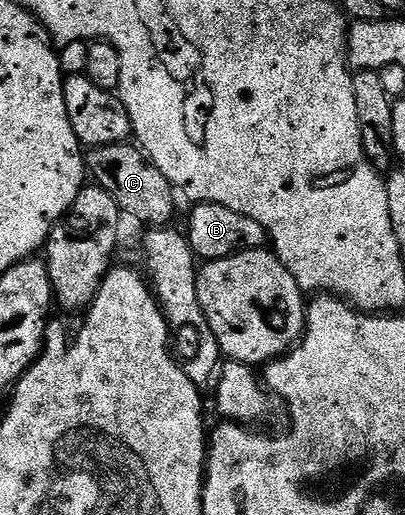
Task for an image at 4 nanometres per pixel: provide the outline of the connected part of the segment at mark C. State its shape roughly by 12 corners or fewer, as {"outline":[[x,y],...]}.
{"outline":[[137,145],[96,146],[89,177],[127,219],[166,228],[175,191]]}

